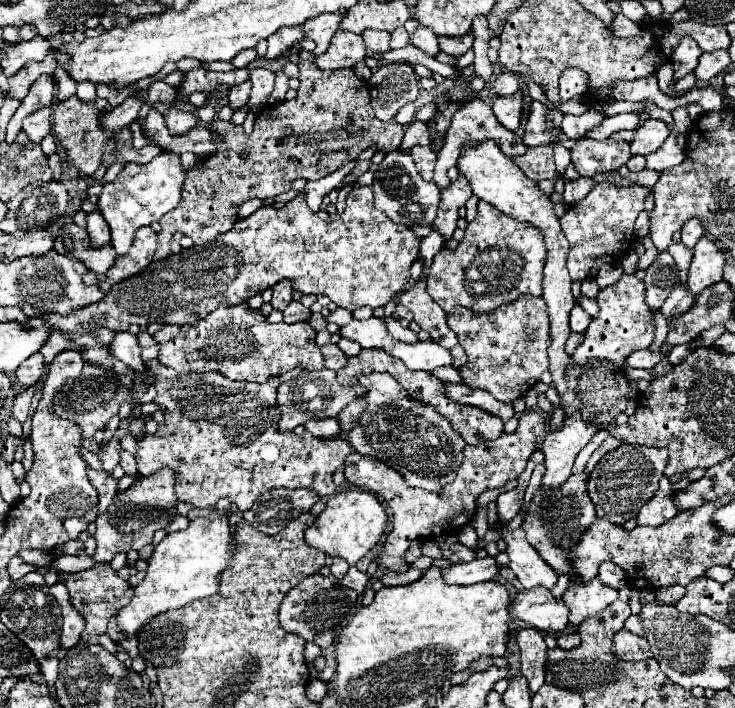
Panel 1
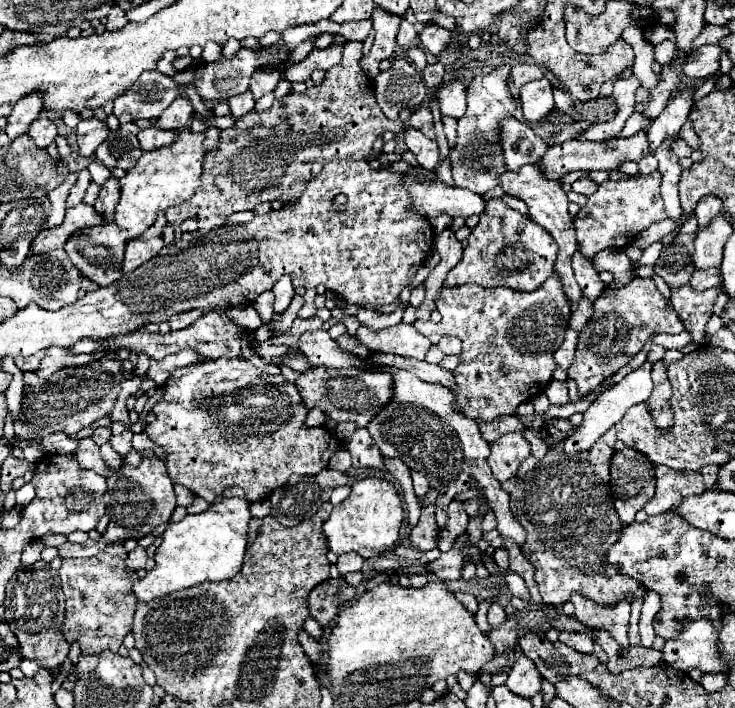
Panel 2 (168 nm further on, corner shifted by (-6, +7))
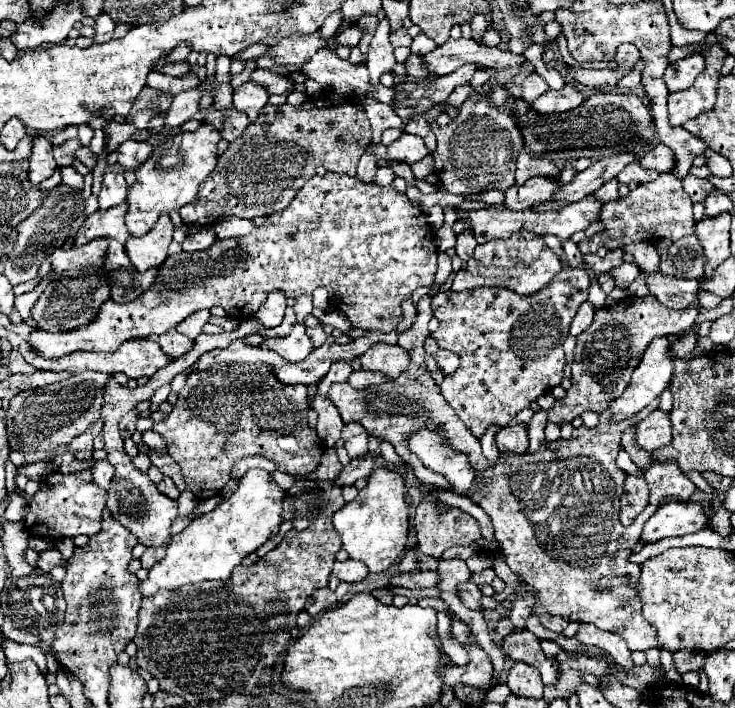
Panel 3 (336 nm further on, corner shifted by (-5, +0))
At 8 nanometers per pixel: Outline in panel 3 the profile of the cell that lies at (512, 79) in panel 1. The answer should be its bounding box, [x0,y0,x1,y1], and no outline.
[523,74,549,102]

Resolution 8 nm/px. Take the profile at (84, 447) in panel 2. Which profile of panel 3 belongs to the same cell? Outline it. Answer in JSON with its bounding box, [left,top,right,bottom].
[69,418,103,462]

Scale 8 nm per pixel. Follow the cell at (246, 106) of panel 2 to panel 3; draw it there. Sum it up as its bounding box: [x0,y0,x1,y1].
[207,108,249,142]

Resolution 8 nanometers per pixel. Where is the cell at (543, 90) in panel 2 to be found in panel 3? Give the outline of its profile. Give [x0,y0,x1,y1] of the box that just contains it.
[531,84,587,114]

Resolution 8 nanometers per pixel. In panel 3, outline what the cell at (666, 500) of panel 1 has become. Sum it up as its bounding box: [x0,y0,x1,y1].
[645,460,697,504]

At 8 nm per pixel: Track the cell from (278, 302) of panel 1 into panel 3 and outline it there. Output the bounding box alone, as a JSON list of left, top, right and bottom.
[253,290,287,328]

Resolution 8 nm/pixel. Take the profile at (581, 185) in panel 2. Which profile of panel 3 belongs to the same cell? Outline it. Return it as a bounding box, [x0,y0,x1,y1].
[595,180,621,202]

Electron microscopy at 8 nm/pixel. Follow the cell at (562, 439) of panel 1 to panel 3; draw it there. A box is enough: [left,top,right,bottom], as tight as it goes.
[609,336,675,422]

